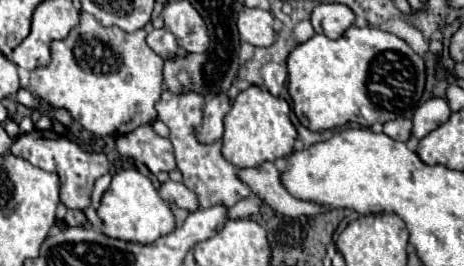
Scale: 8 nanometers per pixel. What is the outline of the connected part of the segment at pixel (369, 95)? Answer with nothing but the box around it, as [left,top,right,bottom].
[287,26,425,130]

